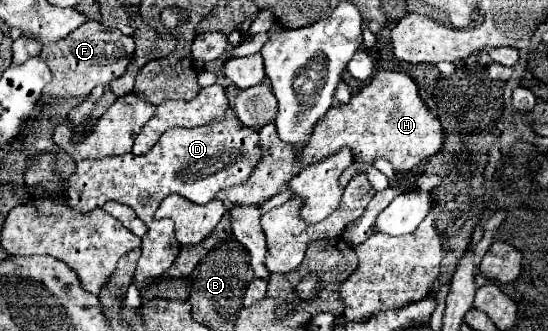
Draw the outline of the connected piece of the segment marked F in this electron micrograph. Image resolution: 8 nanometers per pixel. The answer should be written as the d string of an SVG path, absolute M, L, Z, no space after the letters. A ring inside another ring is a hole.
M88 21L74 29L64 41L48 43L44 45L40 59L46 61L46 65L52 71L52 81L44 87L44 95L48 97L86 97L96 85L108 85L110 81L118 79L124 69L128 67L128 61L134 55L134 39L122 35L116 29L104 27L98 21Z

